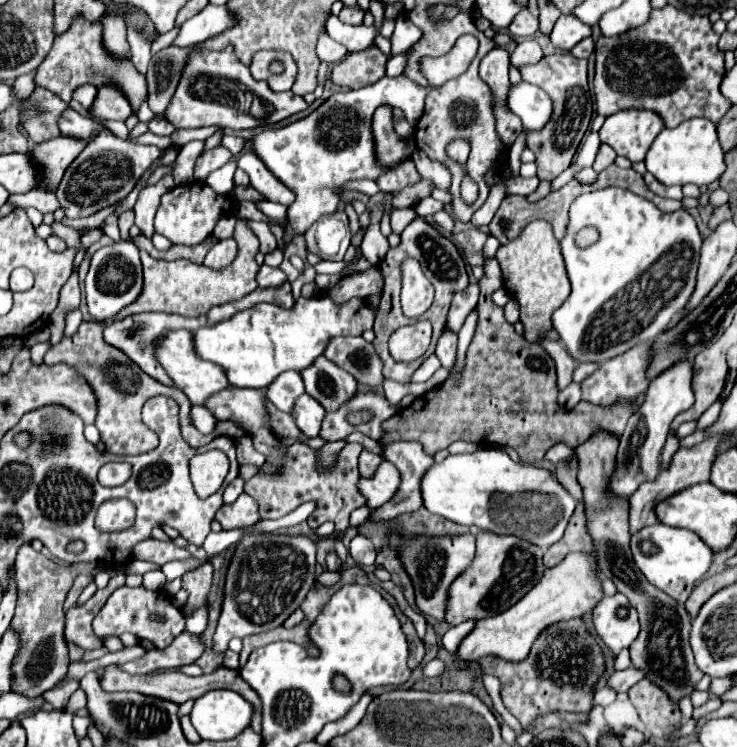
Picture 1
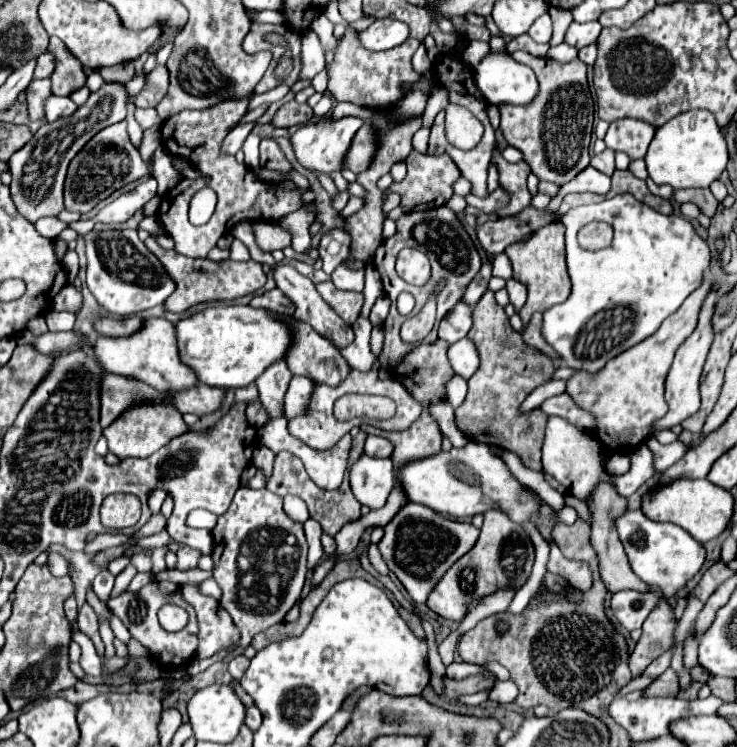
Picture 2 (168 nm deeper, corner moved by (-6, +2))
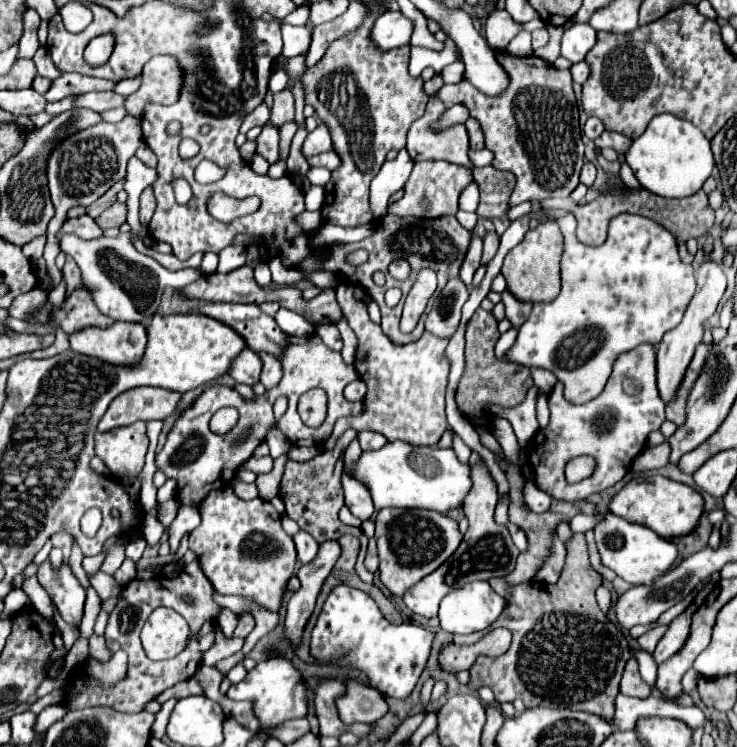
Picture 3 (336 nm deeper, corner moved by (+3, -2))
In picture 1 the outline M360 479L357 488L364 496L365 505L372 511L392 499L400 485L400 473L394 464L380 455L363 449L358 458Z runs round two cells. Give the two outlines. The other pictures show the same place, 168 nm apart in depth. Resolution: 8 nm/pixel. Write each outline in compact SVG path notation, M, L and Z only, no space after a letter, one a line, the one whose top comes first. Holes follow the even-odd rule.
M363 449L358 458L359 472L361 476L366 478L372 477L380 462L383 461L380 455Z
M383 460L372 477L360 476L357 488L360 495L364 496L365 505L373 511L392 499L399 485L400 473L395 465Z

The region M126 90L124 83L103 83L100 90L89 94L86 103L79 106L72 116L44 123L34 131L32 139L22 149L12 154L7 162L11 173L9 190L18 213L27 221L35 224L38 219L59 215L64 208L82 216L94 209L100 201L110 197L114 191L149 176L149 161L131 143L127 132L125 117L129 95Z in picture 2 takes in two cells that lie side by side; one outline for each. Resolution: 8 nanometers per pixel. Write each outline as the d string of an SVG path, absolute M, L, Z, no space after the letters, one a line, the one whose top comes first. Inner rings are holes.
M103 83L72 116L44 123L22 149L12 154L7 162L11 173L9 190L18 213L27 221L35 224L38 219L57 216L64 210L63 188L70 162L99 131L125 120L129 100L126 90L124 83Z
M126 120L119 121L99 131L80 152L68 167L63 188L63 201L67 211L89 213L100 201L110 197L121 187L141 181L148 175L148 159L141 156L139 148L133 145L127 132Z

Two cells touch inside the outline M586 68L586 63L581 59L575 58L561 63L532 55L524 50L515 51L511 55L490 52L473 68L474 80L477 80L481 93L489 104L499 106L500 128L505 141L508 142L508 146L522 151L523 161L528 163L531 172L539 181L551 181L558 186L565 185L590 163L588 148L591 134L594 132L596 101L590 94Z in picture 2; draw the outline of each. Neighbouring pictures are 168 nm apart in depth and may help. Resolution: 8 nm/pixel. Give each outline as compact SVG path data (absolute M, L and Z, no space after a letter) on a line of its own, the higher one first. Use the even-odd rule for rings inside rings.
M515 51L511 57L534 71L539 83L539 93L533 104L526 106L501 104L500 128L508 146L522 151L523 161L531 167L539 181L551 181L561 186L574 179L588 167L591 156L589 146L594 132L596 101L590 94L587 66L581 59L561 63L554 59L538 57L526 51Z
M490 52L478 65L475 65L473 72L481 93L491 105L531 105L539 93L538 78L534 71L527 65L518 63L509 53Z

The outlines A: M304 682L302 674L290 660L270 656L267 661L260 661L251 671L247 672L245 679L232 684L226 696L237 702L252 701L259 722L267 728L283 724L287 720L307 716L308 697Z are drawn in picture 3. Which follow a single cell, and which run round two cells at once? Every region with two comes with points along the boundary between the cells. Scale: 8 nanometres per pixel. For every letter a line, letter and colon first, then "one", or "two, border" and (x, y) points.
A: one

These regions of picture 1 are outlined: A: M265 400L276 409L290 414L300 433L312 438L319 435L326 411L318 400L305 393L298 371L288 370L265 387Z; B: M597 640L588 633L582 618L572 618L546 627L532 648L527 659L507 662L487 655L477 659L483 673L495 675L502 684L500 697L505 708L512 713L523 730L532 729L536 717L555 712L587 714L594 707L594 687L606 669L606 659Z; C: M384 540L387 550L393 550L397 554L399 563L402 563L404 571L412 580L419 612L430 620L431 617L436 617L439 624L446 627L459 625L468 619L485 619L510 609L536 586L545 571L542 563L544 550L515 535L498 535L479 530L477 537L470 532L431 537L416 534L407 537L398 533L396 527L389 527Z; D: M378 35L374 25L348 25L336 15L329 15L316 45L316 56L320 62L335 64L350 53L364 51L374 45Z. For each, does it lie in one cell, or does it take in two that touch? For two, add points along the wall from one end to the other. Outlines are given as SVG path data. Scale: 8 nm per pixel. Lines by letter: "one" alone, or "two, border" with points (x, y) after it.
A: two, border (305, 393), (294, 402), (290, 414)
B: one
C: two, border (477, 537), (474, 544), (473, 559), (447, 589), (446, 610), (443, 614), (444, 623)
D: two, border (325, 29), (336, 41), (347, 50)

